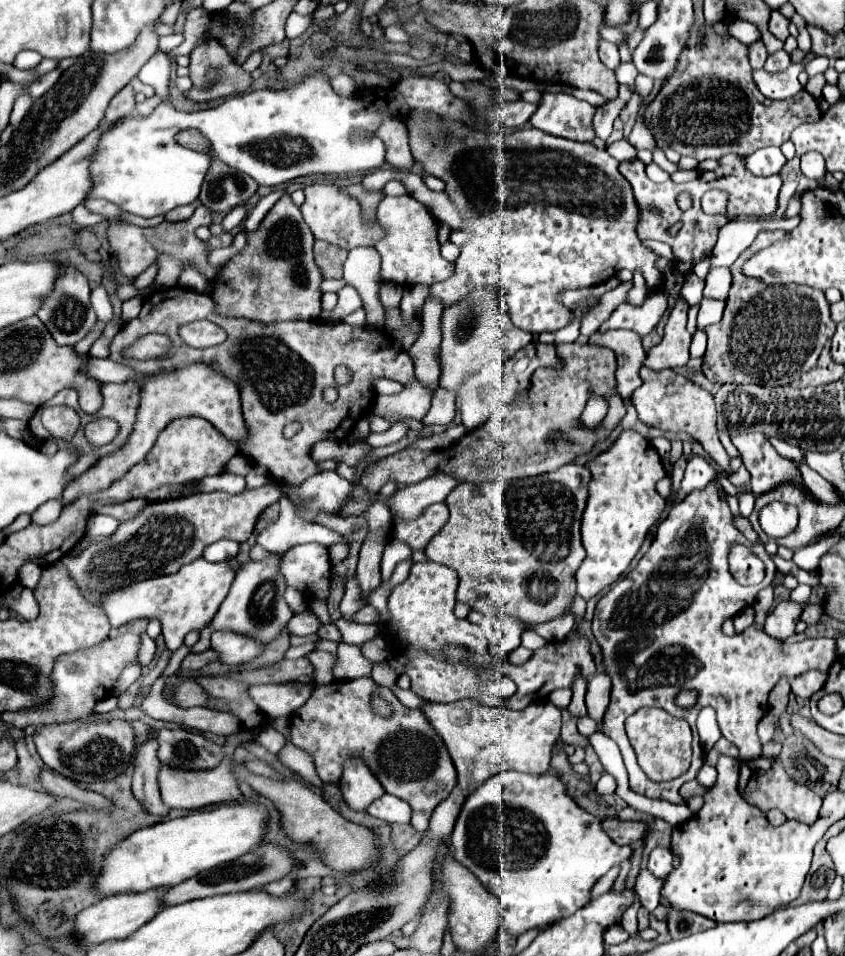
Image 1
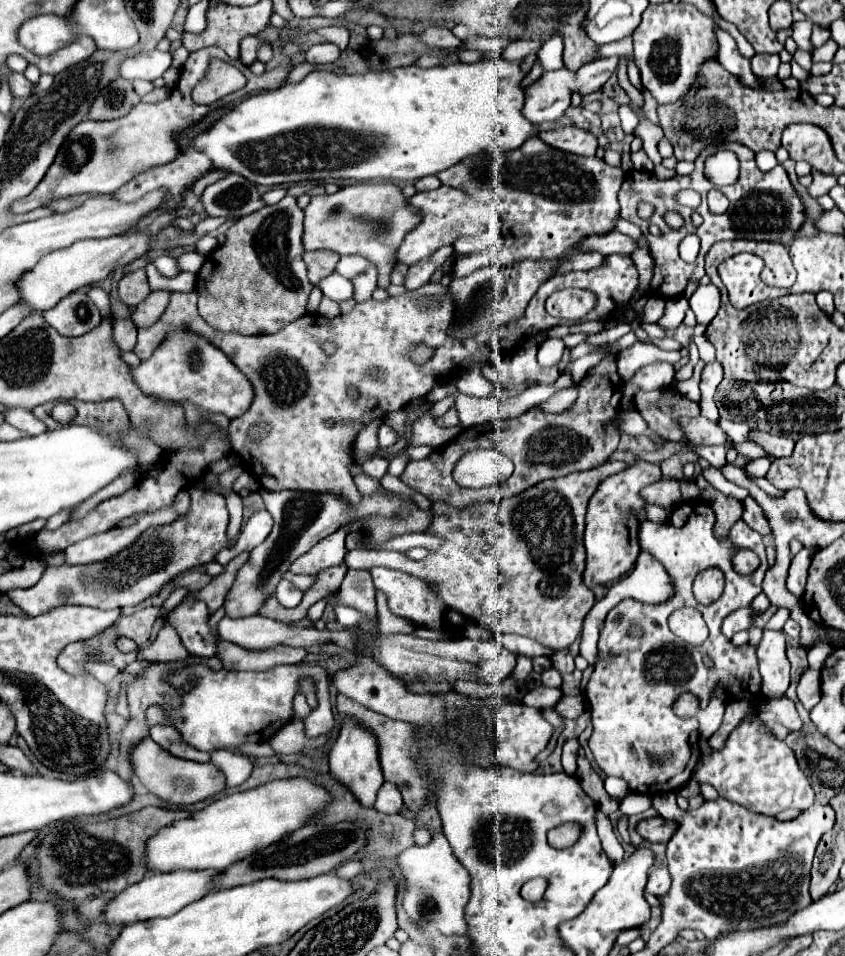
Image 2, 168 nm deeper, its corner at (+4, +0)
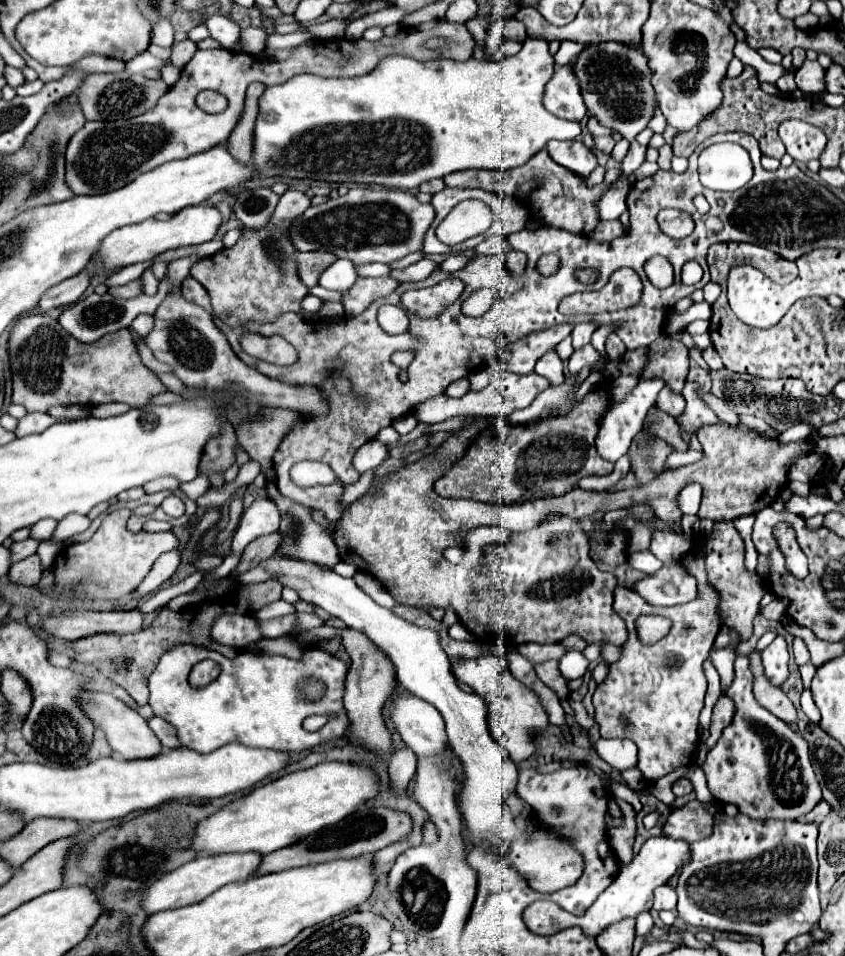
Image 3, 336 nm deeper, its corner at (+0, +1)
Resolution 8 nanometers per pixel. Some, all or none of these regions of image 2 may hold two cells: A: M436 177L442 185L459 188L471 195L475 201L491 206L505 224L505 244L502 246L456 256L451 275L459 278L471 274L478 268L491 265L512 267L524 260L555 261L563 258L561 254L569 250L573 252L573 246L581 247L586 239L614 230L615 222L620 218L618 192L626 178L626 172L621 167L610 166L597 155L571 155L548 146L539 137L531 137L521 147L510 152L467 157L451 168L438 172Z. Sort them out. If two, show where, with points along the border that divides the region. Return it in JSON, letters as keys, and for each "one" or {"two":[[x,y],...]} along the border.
{"A":"one"}

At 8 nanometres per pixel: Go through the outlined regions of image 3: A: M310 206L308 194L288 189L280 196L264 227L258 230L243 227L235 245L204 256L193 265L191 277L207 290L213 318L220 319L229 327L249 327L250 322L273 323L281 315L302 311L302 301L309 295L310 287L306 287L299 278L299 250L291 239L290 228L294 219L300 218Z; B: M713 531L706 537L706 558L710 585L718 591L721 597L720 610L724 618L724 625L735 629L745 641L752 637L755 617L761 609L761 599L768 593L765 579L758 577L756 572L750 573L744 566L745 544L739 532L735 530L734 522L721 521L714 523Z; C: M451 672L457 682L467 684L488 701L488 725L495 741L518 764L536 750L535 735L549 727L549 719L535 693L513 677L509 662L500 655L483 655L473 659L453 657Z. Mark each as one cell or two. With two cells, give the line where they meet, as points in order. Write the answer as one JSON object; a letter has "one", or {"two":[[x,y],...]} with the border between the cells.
{"A":"one","B":"one","C":"one"}

